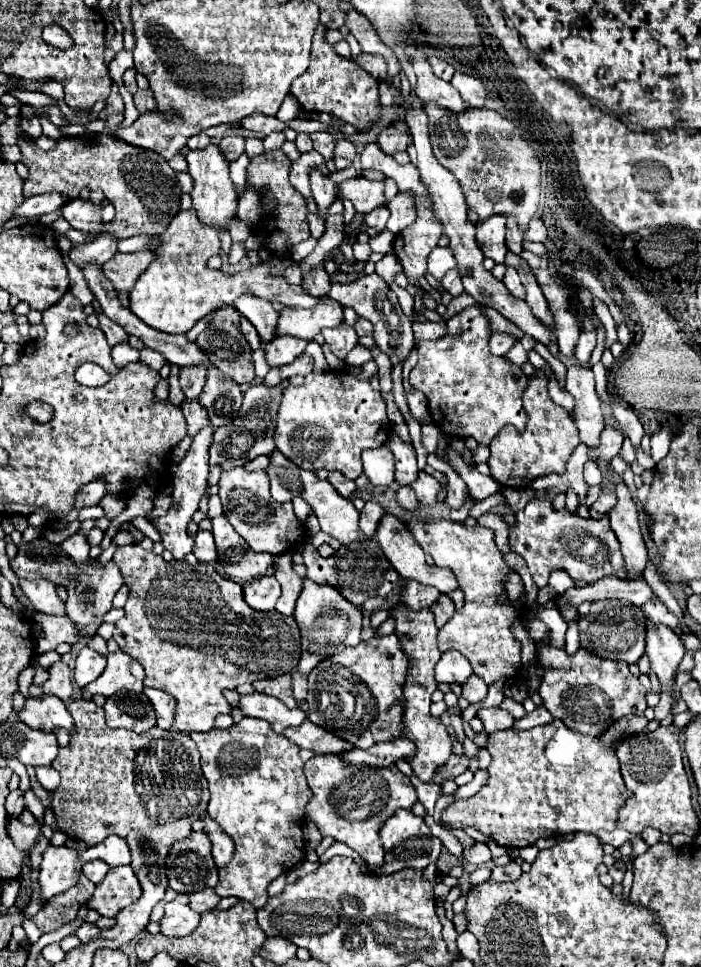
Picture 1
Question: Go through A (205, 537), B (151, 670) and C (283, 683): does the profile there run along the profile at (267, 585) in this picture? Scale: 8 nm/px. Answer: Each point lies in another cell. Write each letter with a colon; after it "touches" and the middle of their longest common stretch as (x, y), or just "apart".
A: apart
B: touches (252, 607)
C: apart

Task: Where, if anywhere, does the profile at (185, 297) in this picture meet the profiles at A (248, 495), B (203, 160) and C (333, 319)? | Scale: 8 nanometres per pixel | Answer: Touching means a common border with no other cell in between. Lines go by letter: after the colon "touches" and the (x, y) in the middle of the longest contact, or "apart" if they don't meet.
A: apart
B: touches (200, 221)
C: touches (302, 307)

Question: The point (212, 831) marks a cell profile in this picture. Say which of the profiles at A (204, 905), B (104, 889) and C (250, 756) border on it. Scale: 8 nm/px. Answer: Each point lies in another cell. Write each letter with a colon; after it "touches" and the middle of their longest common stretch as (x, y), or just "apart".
A: apart
B: apart
C: touches (226, 833)

